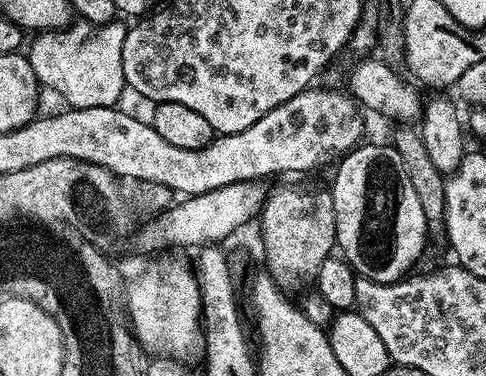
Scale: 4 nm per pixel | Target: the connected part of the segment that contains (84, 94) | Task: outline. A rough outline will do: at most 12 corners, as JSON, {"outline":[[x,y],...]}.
{"outline":[[125,24],[38,33],[36,83],[70,108],[114,107],[126,91]]}

